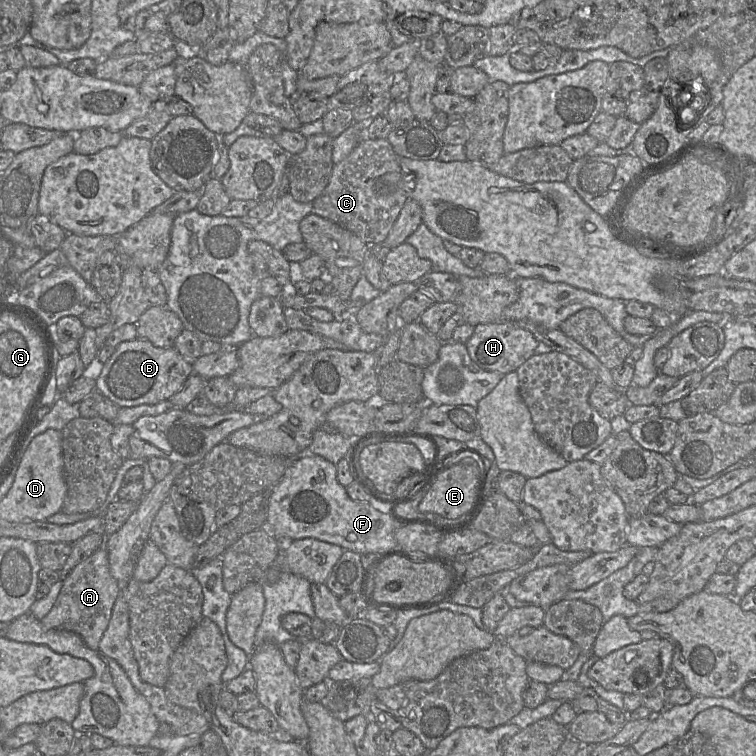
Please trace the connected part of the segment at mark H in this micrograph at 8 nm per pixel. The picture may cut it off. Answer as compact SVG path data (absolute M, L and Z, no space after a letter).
M509 322L483 323L475 326L466 342L471 359L483 370L499 371L507 374L516 371L526 360L535 354L539 341L528 330Z

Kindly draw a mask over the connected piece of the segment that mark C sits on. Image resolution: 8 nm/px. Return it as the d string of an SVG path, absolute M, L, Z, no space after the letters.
M368 139L362 141L339 164L334 164L331 179L322 194L313 203L313 213L331 220L351 231L368 245L385 242L400 212L414 189L414 181L405 176L400 165L400 158L393 150L388 139Z

